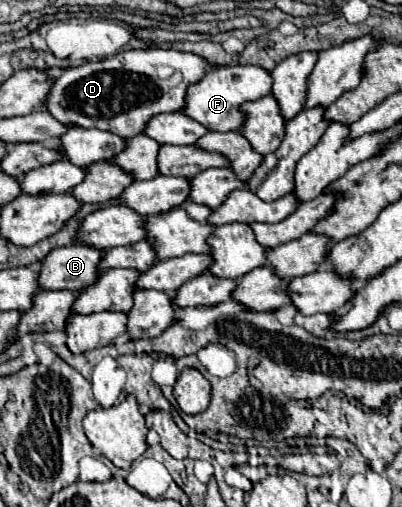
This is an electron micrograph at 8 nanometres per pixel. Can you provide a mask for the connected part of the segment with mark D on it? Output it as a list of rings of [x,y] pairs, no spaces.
[[[147,48],[147,50],[127,50],[119,52],[113,58],[99,60],[99,62],[85,62],[79,68],[67,68],[61,78],[55,80],[53,90],[47,98],[49,112],[69,126],[83,126],[83,128],[99,128],[113,132],[121,138],[133,138],[143,134],[147,122],[161,114],[161,112],[179,112],[185,108],[185,94],[191,84],[197,84],[211,68],[205,58],[189,52],[177,50],[163,50],[163,48]]]

